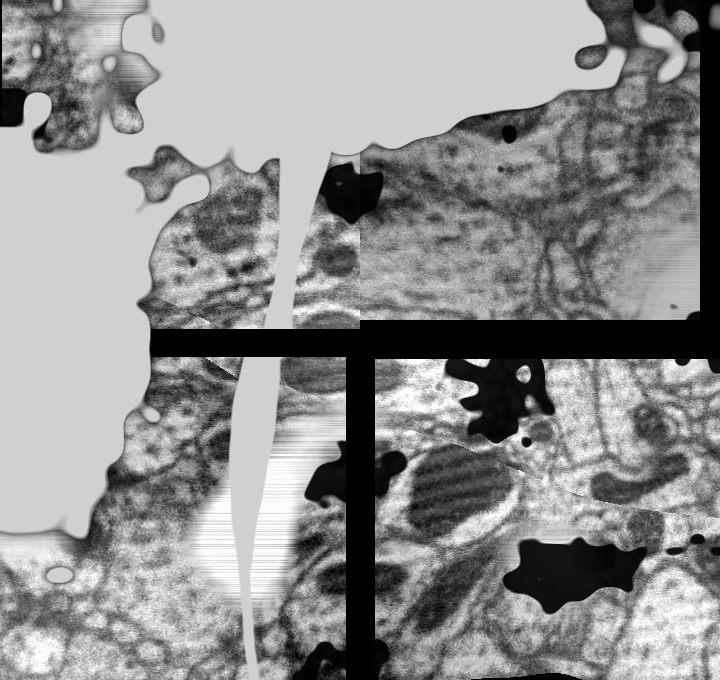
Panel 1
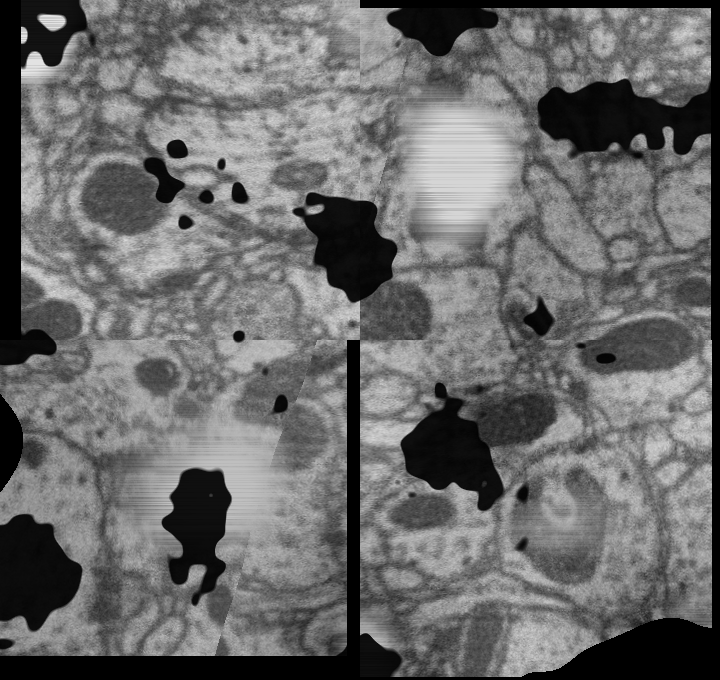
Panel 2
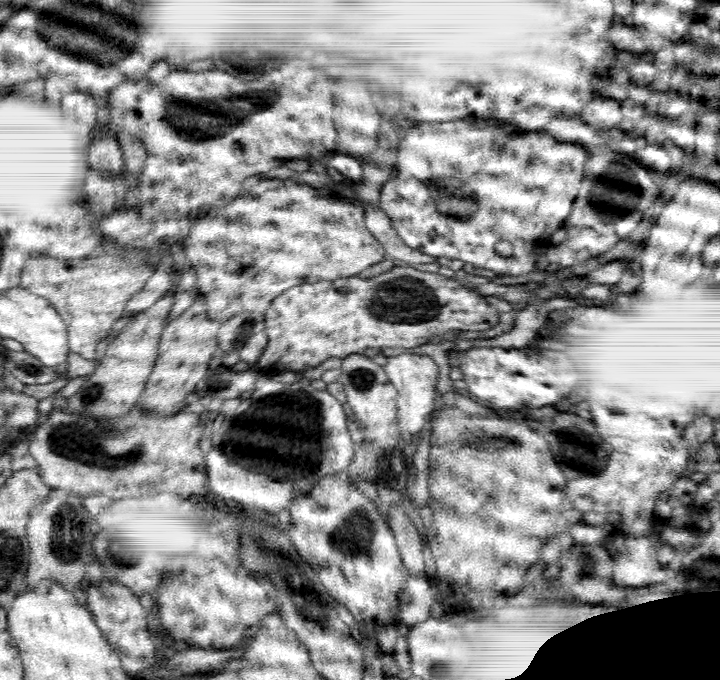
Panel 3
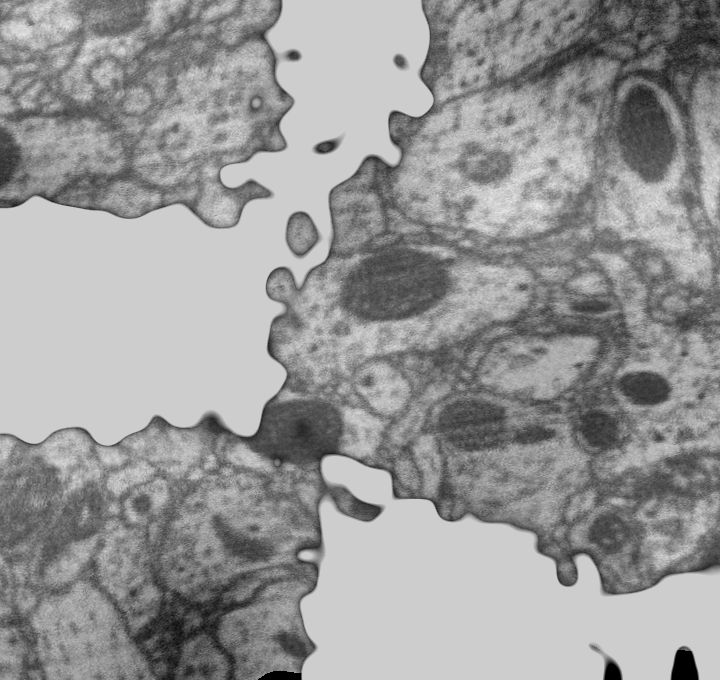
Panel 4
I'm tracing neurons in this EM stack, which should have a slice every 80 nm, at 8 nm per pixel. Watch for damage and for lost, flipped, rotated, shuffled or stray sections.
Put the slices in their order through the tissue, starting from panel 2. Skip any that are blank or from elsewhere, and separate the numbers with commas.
2, 4, 3, 1

